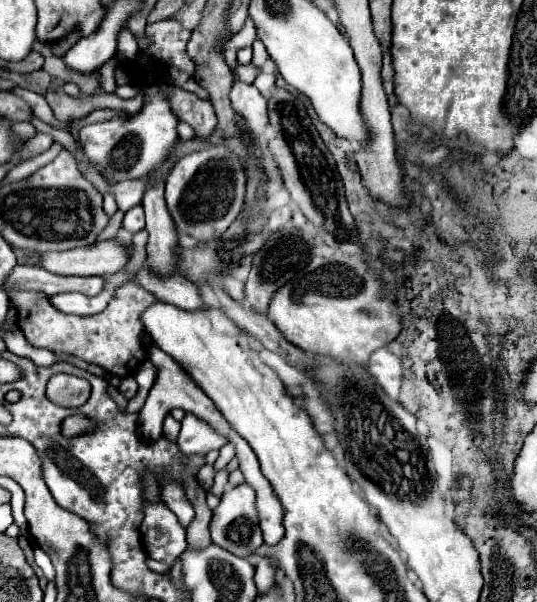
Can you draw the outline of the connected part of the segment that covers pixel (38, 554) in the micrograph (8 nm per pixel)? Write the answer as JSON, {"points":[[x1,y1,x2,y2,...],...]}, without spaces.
{"points":[[38,545,34,546,34,559,37,566,40,567,41,570,43,571,45,578,48,581,54,580,55,579,54,566,51,563,48,554,46,554,46,552,44,552]]}

